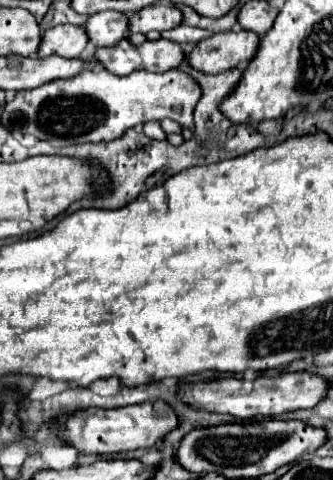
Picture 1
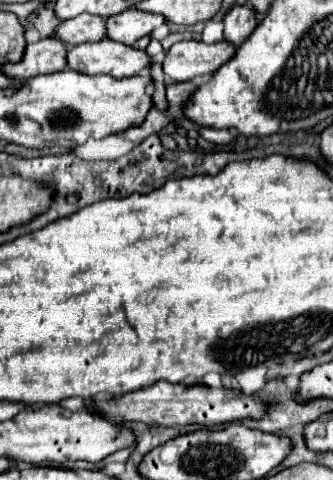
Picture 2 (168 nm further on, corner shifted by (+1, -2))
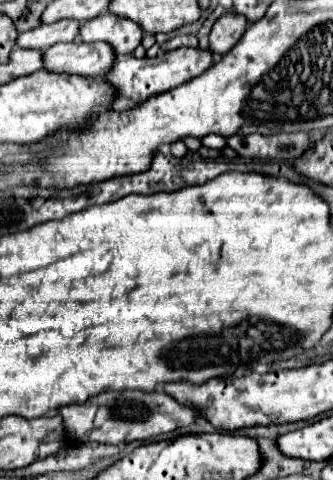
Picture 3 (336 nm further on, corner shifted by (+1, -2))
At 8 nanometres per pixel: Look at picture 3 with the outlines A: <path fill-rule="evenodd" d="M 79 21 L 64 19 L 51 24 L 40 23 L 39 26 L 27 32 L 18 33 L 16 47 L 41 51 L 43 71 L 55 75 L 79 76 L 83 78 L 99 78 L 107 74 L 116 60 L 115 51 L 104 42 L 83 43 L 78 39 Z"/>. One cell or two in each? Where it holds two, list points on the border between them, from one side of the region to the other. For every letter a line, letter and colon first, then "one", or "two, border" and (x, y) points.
A: two, border (78, 40), (58, 41), (41, 52)

